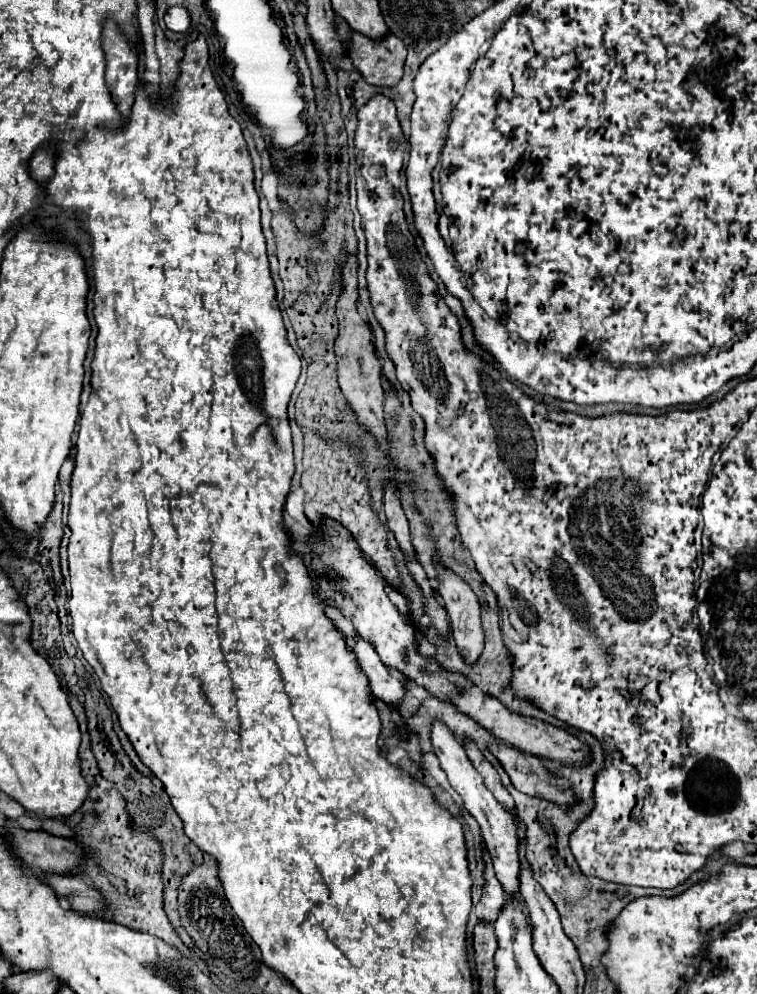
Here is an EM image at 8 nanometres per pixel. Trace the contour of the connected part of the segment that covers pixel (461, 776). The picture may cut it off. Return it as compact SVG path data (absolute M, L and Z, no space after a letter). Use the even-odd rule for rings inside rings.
M434 721L432 723L432 749L442 765L442 769L448 775L450 785L460 793L466 811L478 821L480 829L482 829L482 837L486 841L486 847L492 855L492 863L494 863L494 871L498 881L502 883L504 891L510 895L510 891L514 891L518 895L518 871L520 871L520 863L518 863L518 837L516 837L516 827L514 827L514 817L494 799L494 795L484 787L482 777L478 775L478 771L472 767L472 763L468 761L464 747L460 745L460 741L456 739L456 735L442 723L442 721Z

